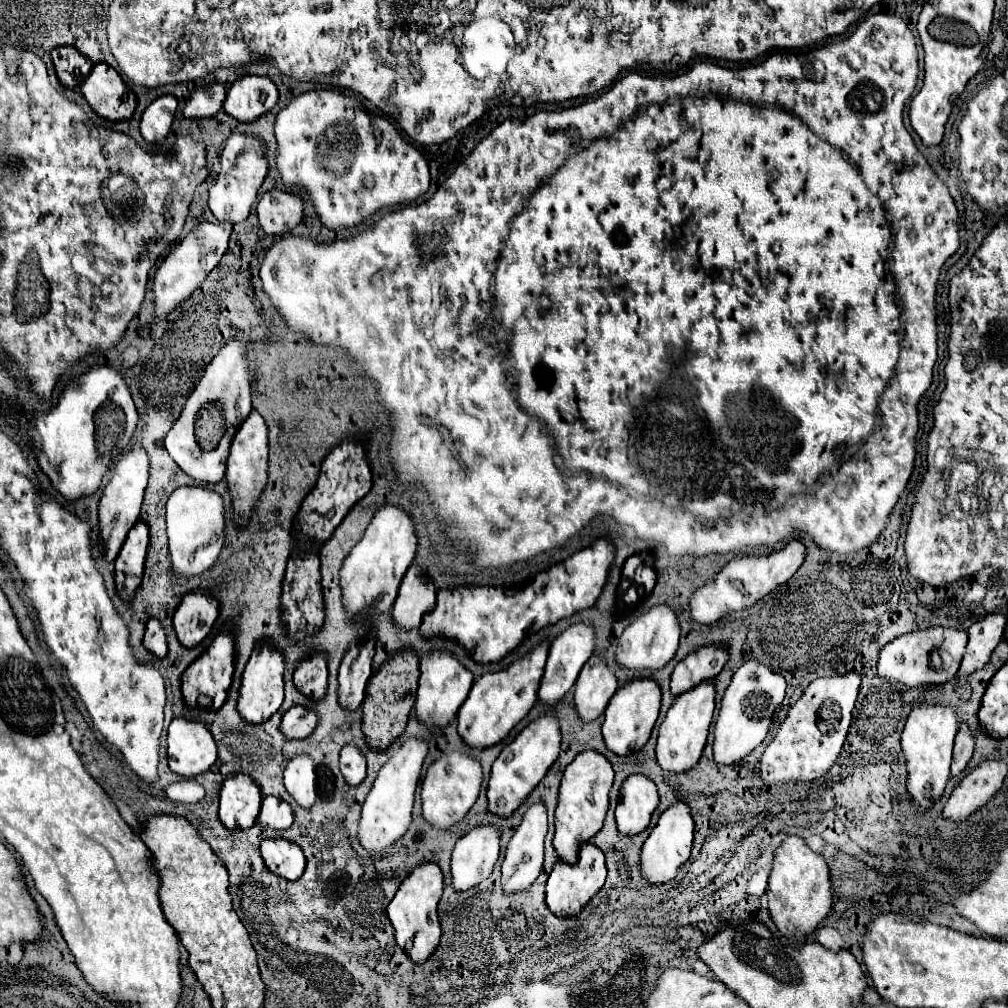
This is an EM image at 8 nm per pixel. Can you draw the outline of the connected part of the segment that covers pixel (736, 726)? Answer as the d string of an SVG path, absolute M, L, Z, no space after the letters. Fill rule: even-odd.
M749 660L741 664L741 668L733 674L729 688L721 700L719 718L715 724L715 762L717 764L731 764L747 756L753 748L757 748L771 728L773 712L781 706L785 698L785 678L773 672L767 664Z

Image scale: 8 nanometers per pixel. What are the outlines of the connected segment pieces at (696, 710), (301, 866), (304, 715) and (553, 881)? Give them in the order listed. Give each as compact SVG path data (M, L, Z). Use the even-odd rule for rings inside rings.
M705 680L697 684L693 690L683 692L675 698L663 724L659 726L657 762L661 764L661 768L665 768L667 772L685 772L697 764L707 742L713 710L715 710L715 682L713 680Z
M265 838L259 844L261 856L267 868L287 880L301 878L305 870L305 854L299 844L293 844L285 838Z
M293 706L285 712L283 722L281 722L281 730L289 738L307 738L315 730L317 722L319 722L317 712L313 712L311 708Z
M581 842L575 864L557 860L557 864L553 866L549 880L547 880L547 906L557 916L577 914L589 902L589 898L603 886L605 876L607 876L607 868L605 868L603 850L599 846L595 846L593 842Z

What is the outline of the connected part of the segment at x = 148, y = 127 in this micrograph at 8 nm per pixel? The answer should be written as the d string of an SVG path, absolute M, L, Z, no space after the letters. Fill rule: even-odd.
M171 94L155 98L141 116L141 134L147 142L161 142L173 122L173 114L177 108L177 98Z

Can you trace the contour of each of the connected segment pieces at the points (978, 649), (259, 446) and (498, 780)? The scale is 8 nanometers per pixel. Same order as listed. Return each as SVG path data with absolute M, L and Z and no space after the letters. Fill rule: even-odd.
M993 612L977 620L975 624L971 624L971 628L967 630L969 642L967 642L965 656L961 660L959 674L971 674L989 660L991 652L1003 638L1005 622L1007 622L1007 616L1003 612Z
M253 410L247 420L239 426L233 444L231 444L231 452L229 452L229 460L227 460L227 482L229 482L229 492L233 496L233 506L235 506L235 522L239 526L247 524L253 506L261 494L261 490L265 488L267 482L267 424L263 420L263 416Z
M543 714L541 718L529 722L529 726L525 726L517 734L517 738L501 750L499 758L491 768L491 778L487 788L489 810L499 816L509 816L513 810L517 810L519 804L527 798L527 794L541 782L551 764L557 760L559 746L561 746L561 728L557 716ZM501 798L505 800L505 804L499 804Z

